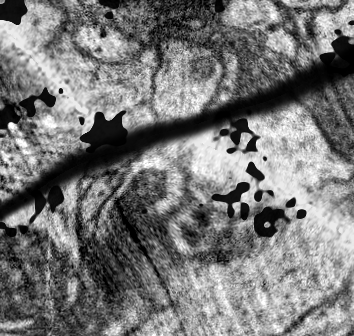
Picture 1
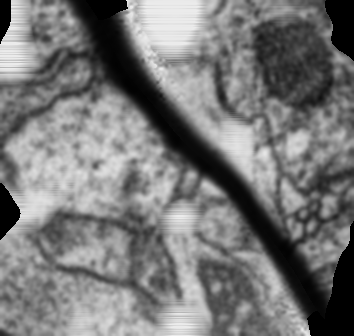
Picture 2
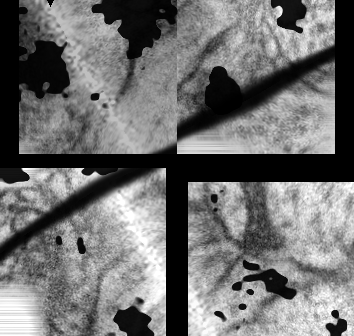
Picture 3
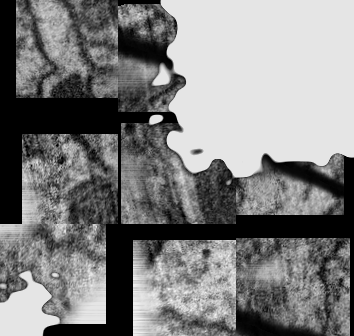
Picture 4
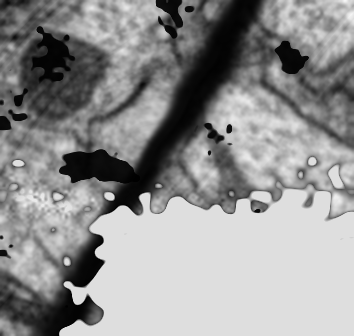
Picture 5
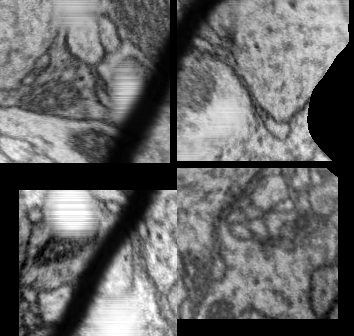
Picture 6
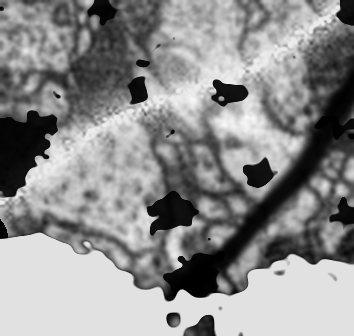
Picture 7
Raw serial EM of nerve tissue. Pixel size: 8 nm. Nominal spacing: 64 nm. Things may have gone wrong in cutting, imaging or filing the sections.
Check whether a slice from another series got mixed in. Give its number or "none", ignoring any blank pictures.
6

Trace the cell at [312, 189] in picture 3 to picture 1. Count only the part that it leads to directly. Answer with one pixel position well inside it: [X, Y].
[272, 152]

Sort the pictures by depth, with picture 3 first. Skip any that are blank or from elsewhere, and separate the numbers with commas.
3, 5, 2, 7, 4, 1

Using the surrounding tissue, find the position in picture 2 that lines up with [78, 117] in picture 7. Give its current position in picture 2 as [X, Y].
[96, 87]

